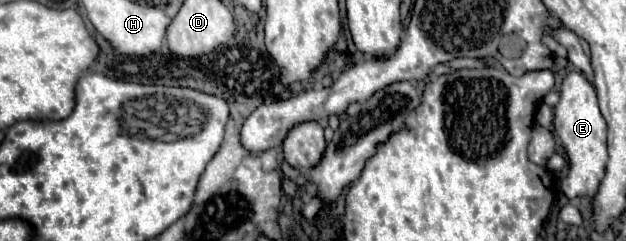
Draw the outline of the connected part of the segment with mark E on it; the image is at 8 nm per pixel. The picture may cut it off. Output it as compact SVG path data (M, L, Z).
M568 72L560 86L560 102L554 106L554 130L562 140L568 154L568 176L564 182L564 194L568 198L594 196L600 180L604 178L604 168L608 162L606 152L606 120L598 108L596 88L582 72Z

